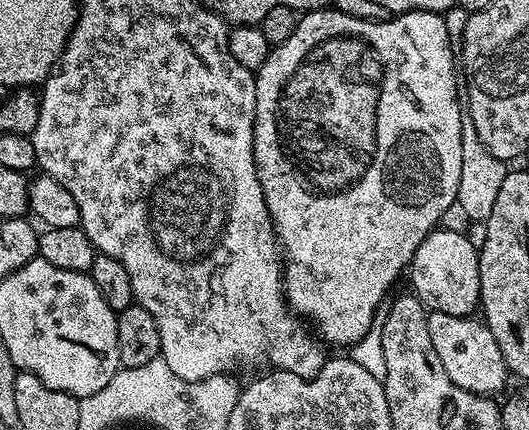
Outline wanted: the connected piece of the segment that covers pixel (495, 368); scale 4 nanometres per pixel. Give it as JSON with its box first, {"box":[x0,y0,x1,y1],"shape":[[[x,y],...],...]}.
{"box":[426,311,508,395],"shape":[[[430,311],[426,314],[426,330],[443,371],[456,387],[483,395],[498,395],[508,378],[506,360],[485,320],[474,320],[473,316],[457,317]]]}

